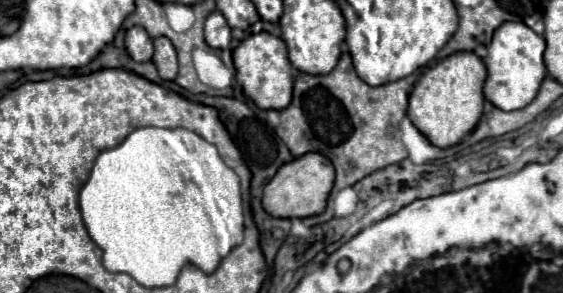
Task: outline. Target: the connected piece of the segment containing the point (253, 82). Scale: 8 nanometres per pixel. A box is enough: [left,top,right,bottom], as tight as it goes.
[232,31,292,109]

